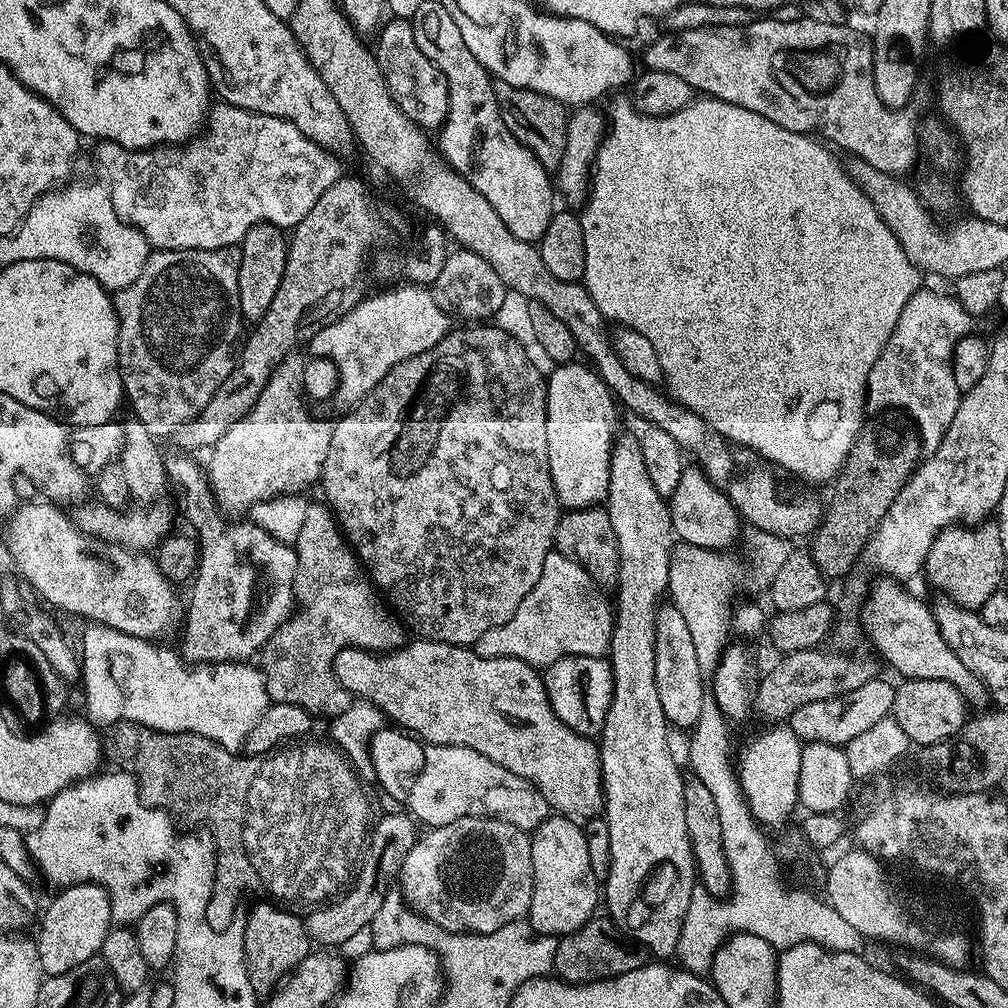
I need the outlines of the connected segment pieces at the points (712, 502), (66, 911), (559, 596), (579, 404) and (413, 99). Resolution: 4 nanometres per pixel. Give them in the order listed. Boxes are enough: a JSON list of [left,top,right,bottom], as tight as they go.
[[668,466,741,550],[35,884,114,977],[474,550,614,670],[546,363,618,510],[374,18,450,130]]

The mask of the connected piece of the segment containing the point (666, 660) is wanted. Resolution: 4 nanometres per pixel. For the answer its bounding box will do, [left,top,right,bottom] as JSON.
[654,602,706,730]

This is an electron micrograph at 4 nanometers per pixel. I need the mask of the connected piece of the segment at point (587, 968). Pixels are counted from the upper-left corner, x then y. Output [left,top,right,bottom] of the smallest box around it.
[552,914,645,984]

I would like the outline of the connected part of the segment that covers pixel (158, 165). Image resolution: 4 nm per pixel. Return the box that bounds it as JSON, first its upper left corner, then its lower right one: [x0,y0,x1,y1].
[95,102,342,250]

